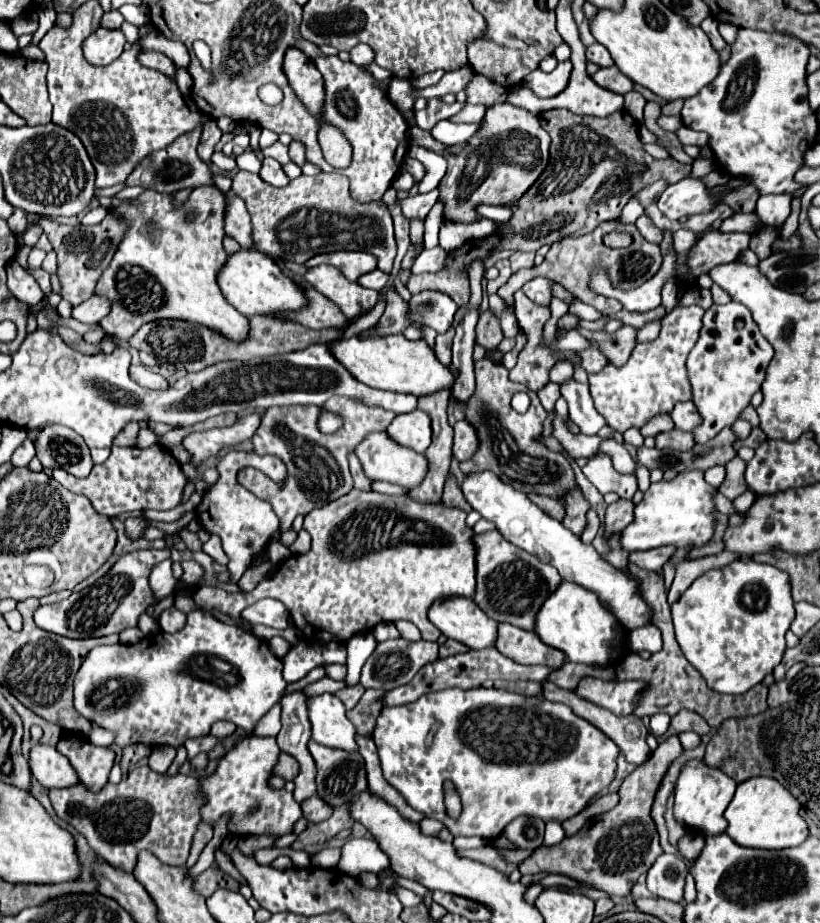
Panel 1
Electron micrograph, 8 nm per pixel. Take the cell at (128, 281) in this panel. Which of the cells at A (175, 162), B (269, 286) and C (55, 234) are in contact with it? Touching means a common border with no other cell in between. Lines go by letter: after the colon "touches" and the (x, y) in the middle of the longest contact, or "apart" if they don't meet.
A: touches (159, 191)
B: touches (223, 294)
C: touches (115, 250)

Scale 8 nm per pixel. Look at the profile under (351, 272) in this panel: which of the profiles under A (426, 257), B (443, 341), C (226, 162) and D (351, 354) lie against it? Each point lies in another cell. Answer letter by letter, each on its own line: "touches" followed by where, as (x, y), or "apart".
A: apart
B: apart
C: apart
D: apart

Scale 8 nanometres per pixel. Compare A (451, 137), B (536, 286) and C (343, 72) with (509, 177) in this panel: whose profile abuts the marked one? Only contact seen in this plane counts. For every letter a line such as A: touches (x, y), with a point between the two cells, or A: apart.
A: touches (438, 141)
B: apart
C: touches (407, 136)

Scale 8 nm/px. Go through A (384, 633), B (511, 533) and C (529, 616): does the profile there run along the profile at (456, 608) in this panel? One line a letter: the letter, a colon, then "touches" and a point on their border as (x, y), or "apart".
A: apart
B: apart
C: touches (484, 611)

